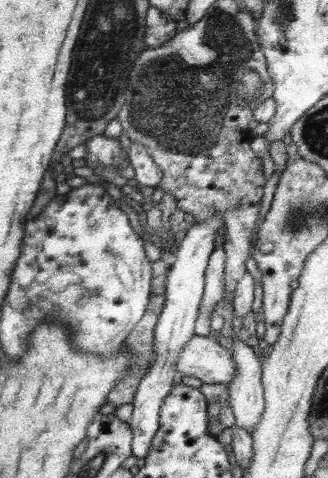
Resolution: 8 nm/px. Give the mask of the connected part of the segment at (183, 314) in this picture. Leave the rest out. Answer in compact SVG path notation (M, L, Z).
M213 216L204 222L190 225L186 236L181 239L174 254L174 261L167 274L165 283L165 304L154 330L154 353L156 358L152 368L141 378L137 386L132 406L132 440L131 451L133 456L145 457L150 448L152 439L159 432L160 412L163 402L174 386L174 378L178 375L176 361L180 351L188 346L188 342L195 337L195 323L199 316L199 306L202 303L205 290L205 272L209 258L215 252L214 240L217 230L223 227L221 216Z

